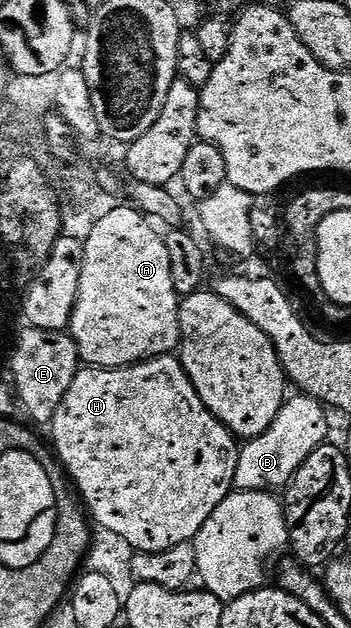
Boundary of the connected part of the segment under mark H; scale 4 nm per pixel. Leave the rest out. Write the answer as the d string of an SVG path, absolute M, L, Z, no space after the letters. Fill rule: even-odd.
M175 355L155 357L152 361L140 361L138 365L126 365L124 369L80 368L57 411L55 420L49 426L49 432L55 436L55 449L59 452L59 457L63 460L68 475L75 480L75 485L79 488L80 495L78 494L78 496L81 498L90 520L98 528L108 528L114 534L120 535L126 543L140 553L165 552L178 545L194 542L201 527L205 527L209 515L213 515L215 508L233 491L235 472L239 462L240 442L235 434L229 432L201 401L201 395L195 390L182 360Z

